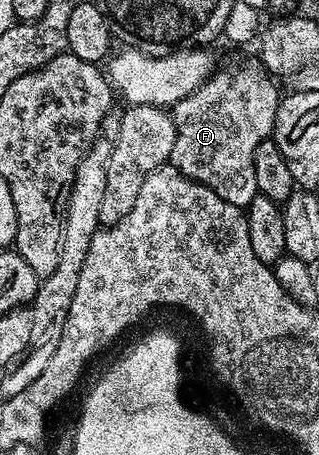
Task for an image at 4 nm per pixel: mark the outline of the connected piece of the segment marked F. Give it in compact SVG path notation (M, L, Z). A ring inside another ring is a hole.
M254 64L229 68L226 72L214 71L203 86L199 86L171 108L177 131L175 146L169 155L172 167L178 168L187 178L215 190L219 198L242 210L248 209L249 203L259 195L255 182L255 146L272 137L279 103L277 88L272 84L274 81L270 73L266 72L264 67Z

